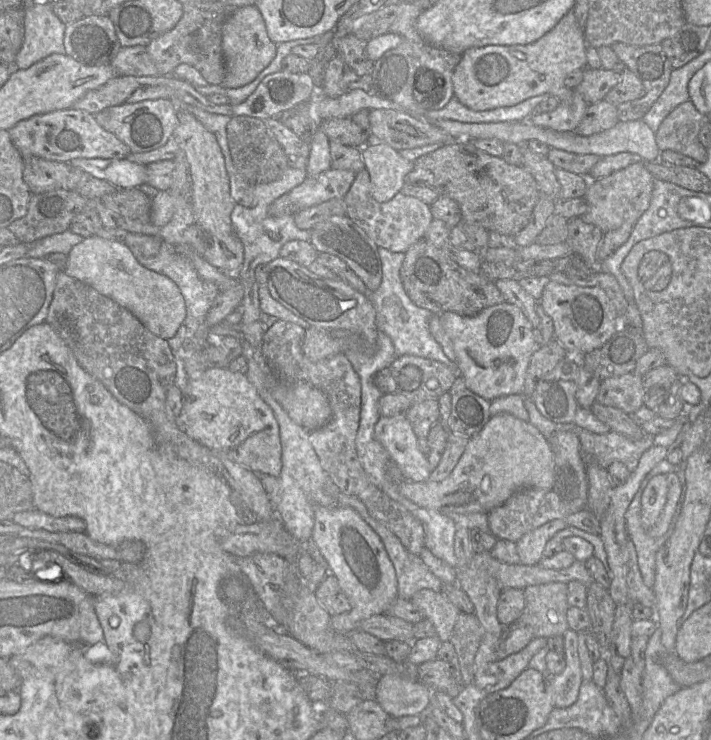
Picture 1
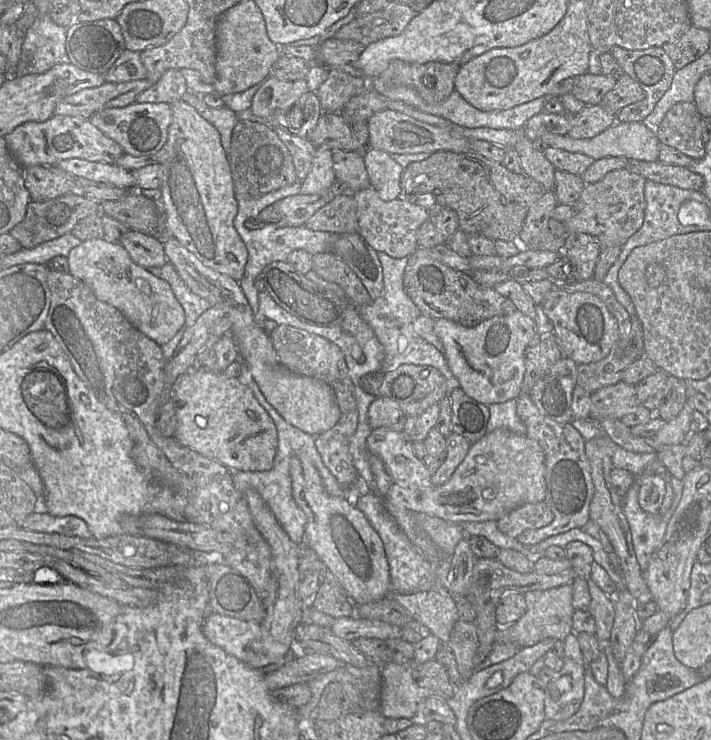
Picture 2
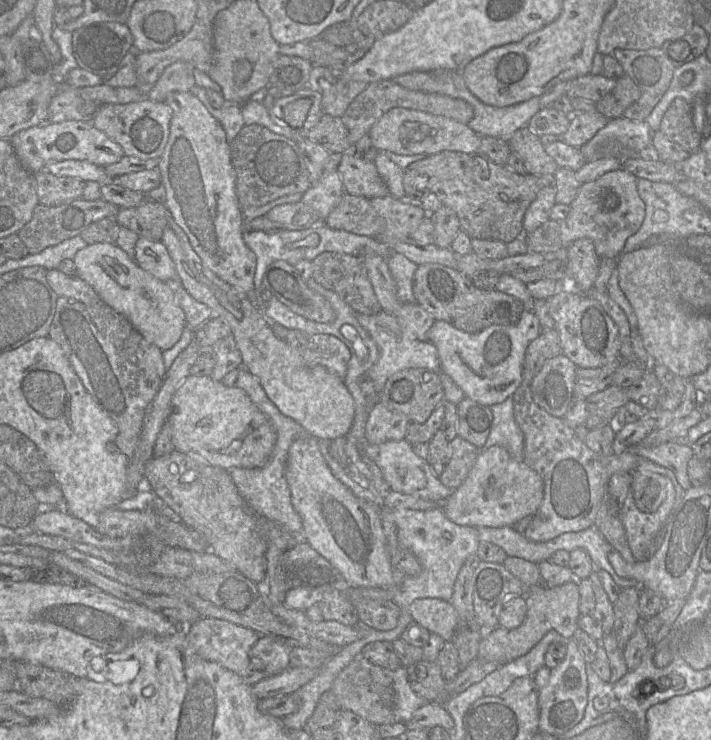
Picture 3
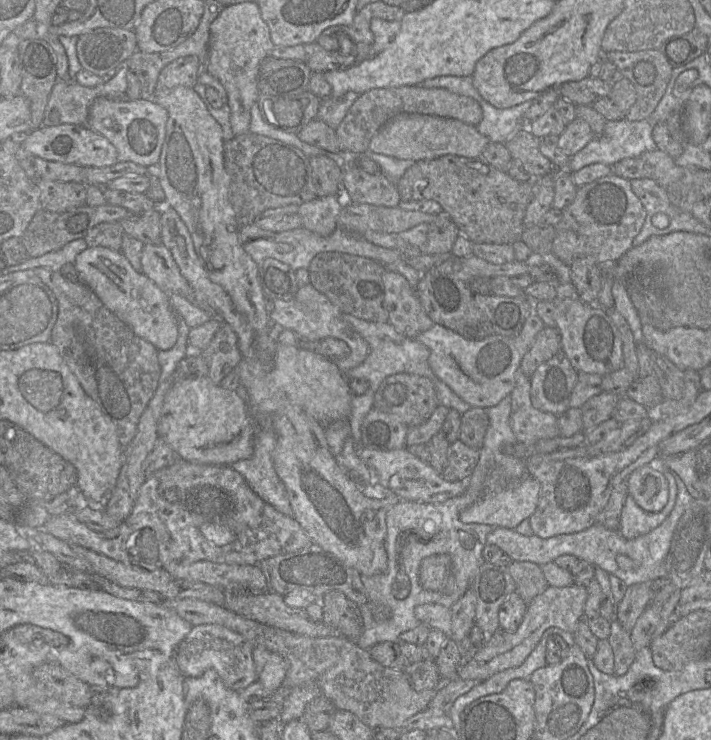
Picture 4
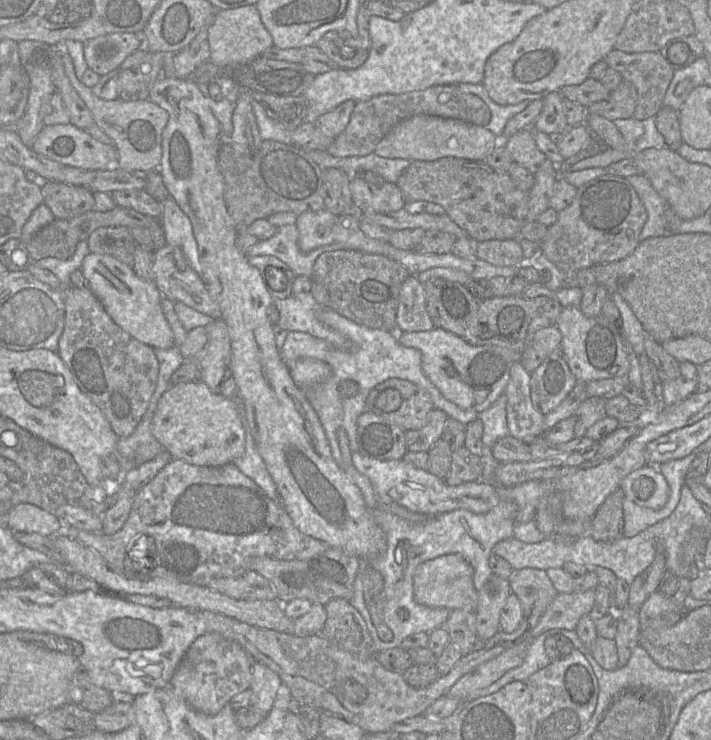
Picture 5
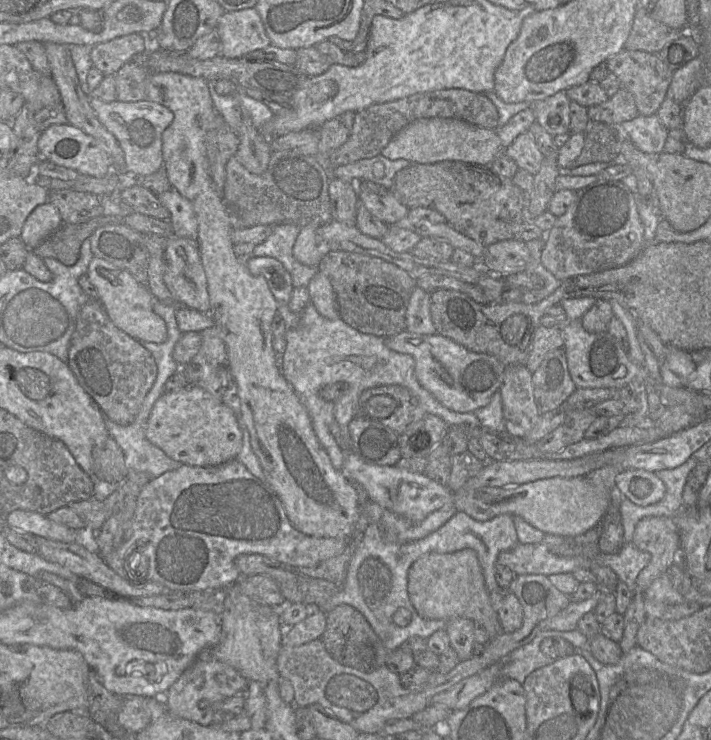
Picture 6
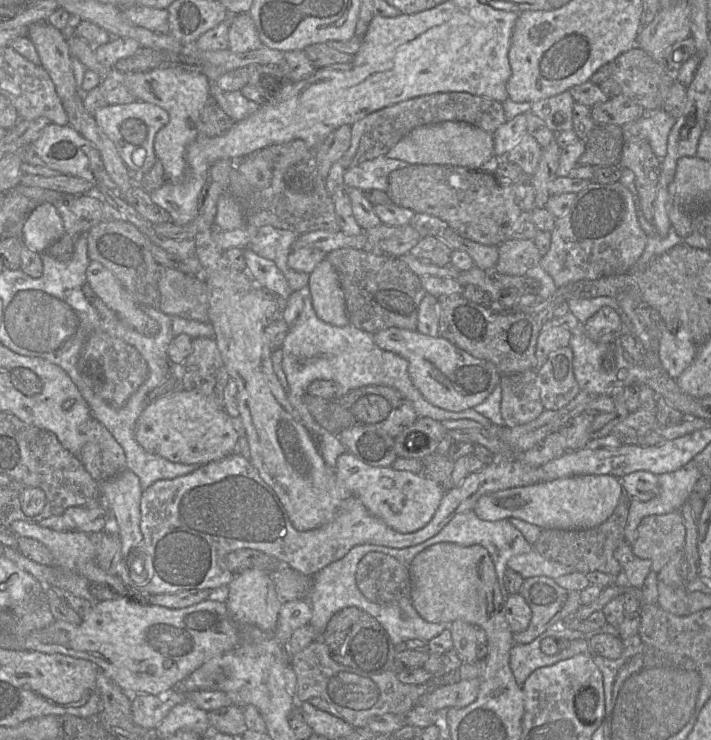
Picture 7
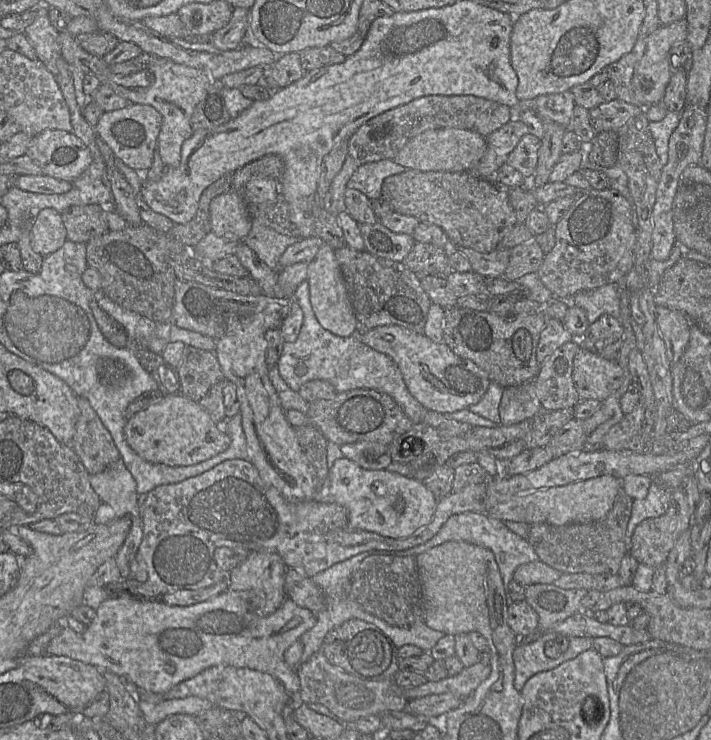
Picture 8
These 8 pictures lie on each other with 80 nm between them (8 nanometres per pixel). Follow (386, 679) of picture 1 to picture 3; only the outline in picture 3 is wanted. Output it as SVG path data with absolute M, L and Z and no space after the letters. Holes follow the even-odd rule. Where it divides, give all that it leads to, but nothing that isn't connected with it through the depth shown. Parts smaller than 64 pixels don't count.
M400 666L394 670L394 717L396 722L407 722L414 712L426 703L410 687L406 667Z

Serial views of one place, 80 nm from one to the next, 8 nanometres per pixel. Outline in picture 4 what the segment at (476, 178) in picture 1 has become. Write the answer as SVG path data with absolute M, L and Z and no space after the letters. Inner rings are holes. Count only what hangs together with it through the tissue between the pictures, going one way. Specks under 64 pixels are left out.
M448 154L435 159L419 160L405 171L396 185L403 202L437 201L457 225L460 233L473 243L513 244L521 239L526 209L534 195L533 181L518 181L507 171L493 166L483 156L463 157Z

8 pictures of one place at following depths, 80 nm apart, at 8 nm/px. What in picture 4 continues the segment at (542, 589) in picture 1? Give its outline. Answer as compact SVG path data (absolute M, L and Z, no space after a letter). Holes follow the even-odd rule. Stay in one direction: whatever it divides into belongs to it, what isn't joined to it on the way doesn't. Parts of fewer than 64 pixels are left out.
M572 584L558 588L548 586L540 595L527 604L524 618L515 632L499 629L488 636L474 657L464 666L458 667L458 678L482 682L503 670L520 666L539 643L543 633L550 627L557 627L574 633L578 621L584 616L584 605L587 599L585 586Z

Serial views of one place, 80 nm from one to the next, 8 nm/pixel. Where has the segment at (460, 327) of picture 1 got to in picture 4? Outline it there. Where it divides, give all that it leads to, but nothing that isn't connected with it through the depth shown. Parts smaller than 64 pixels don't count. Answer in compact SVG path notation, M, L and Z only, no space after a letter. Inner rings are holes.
M532 312L516 337L492 335L480 341L471 341L442 325L434 324L415 339L429 349L428 363L439 380L471 407L487 409L511 394L522 358L544 328L542 319Z

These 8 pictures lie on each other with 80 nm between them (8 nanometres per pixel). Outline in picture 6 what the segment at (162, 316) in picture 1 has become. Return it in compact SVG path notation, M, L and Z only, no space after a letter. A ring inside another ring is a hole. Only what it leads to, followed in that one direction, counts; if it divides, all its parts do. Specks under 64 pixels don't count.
M97 257L90 261L86 276L97 291L97 299L117 328L139 342L159 344L166 341L166 323L153 311L154 296L148 286L138 283L129 272Z

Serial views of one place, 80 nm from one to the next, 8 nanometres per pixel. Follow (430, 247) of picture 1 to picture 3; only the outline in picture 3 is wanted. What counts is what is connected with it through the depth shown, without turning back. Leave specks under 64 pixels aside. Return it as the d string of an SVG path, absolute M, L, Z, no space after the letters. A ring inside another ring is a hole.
M426 263L417 267L413 278L413 293L416 302L435 320L443 320L455 328L476 334L492 325L516 325L526 310L515 297L496 290L481 290L456 269L438 263Z

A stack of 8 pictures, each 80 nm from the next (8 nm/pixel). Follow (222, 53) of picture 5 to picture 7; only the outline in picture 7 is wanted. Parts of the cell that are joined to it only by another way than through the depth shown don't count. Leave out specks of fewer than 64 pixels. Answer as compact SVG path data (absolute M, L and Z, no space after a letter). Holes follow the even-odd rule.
M249 13L230 16L228 31L228 49L234 53L242 53L258 49L262 46L254 22Z

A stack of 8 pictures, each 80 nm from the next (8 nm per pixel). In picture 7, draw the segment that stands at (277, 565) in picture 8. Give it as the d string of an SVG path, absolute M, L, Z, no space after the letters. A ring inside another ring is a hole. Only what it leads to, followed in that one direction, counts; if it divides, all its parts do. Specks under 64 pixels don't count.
M248 569L235 573L231 582L226 586L223 597L231 618L238 625L255 625L263 631L275 629L282 604L278 598L275 585L269 572L260 569Z

